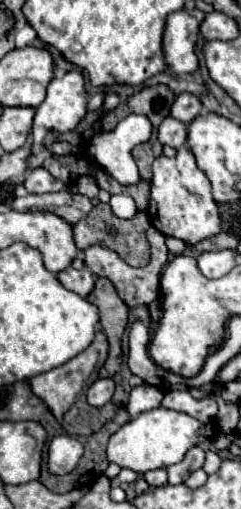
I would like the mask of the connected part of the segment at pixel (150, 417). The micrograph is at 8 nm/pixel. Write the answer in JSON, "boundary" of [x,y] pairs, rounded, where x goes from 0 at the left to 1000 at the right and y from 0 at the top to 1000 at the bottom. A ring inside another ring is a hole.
{"boundary":[[[647,800],[647,804],[598,807],[564,823],[548,823],[515,839],[498,839],[456,859],[448,906],[473,906],[498,917],[548,921],[581,933],[598,933],[606,925],[631,925],[631,921],[705,917],[722,910],[747,910],[763,902],[772,886],[788,878],[805,878],[813,870],[830,870],[830,839],[838,839],[838,855],[855,866],[880,866],[896,859],[896,839],[880,831],[863,831],[846,839],[846,831],[830,835],[822,823],[805,823],[772,811],[689,804],[689,800]]]}

